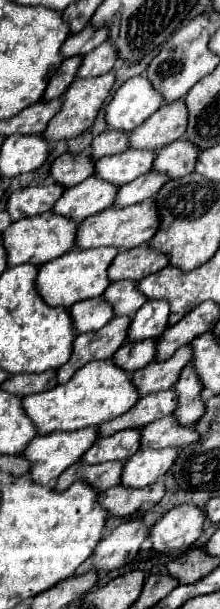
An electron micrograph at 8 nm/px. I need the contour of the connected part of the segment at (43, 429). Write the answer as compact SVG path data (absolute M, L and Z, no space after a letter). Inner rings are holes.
M106 359L84 365L66 385L56 385L50 391L24 397L22 407L30 417L30 421L34 423L38 435L48 435L54 431L78 431L82 427L92 427L92 425L98 427L126 413L138 399L140 395L130 383L128 373L116 367L110 359Z

